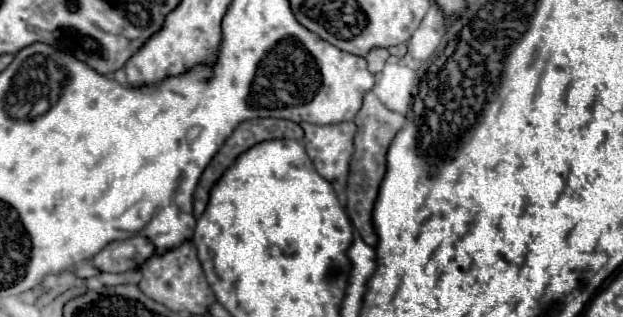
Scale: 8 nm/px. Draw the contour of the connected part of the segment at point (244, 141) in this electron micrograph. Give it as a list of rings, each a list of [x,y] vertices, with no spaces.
[[[250,119],[250,121],[240,123],[240,125],[236,127],[236,131],[232,133],[232,137],[226,139],[226,143],[220,147],[220,151],[212,157],[210,165],[204,169],[204,173],[202,173],[202,177],[200,177],[200,183],[198,183],[196,191],[194,191],[194,215],[200,217],[200,215],[204,213],[206,205],[208,205],[208,193],[210,193],[212,185],[222,177],[222,173],[234,163],[234,159],[236,159],[240,153],[244,153],[246,149],[250,149],[252,145],[256,145],[256,143],[260,143],[260,141],[268,141],[268,139],[274,139],[274,137],[276,137],[276,139],[296,139],[296,141],[302,141],[304,131],[302,131],[302,127],[300,127],[298,123],[294,123],[294,121],[284,121],[284,119]]]

